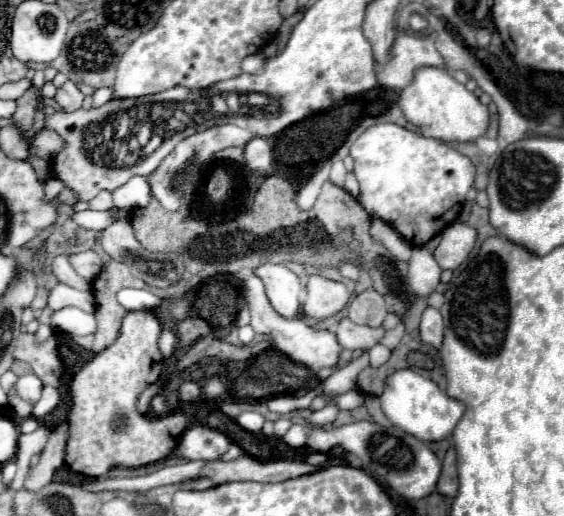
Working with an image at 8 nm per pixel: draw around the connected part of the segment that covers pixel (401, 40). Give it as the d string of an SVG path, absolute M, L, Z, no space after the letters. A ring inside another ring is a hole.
M396 33L396 43L392 49L394 57L384 67L376 65L378 83L388 89L404 89L412 83L414 71L420 67L446 67L444 57L436 51L434 43L426 35L408 35Z

